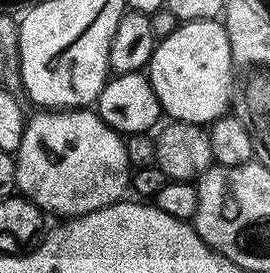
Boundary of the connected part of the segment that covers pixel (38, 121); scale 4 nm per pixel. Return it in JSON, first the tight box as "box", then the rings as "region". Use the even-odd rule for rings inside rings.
{"box":[16,108,132,218],"region":[[[72,108],[69,110],[38,110],[27,119],[26,129],[24,130],[24,142],[20,142],[20,150],[16,153],[16,182],[18,183],[18,192],[27,196],[32,202],[36,202],[47,214],[62,216],[61,218],[77,218],[85,212],[95,212],[101,208],[106,208],[110,204],[119,203],[122,196],[132,184],[132,165],[128,154],[126,153],[126,141],[119,133],[108,127],[98,116],[97,111],[87,110],[86,108]]]}

